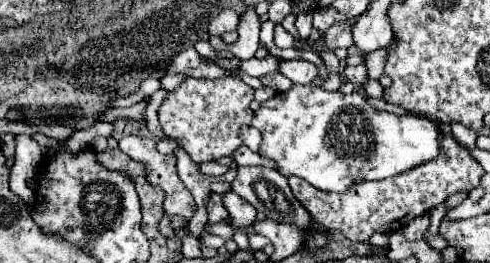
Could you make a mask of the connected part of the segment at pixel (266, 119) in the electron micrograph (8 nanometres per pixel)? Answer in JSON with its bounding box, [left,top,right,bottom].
[252,84,440,192]

